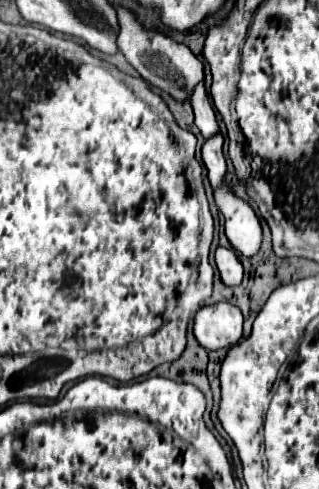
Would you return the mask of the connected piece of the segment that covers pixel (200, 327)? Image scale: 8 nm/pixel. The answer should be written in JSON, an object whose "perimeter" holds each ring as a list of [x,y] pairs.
{"perimeter":[[[228,302],[202,306],[194,316],[192,330],[206,350],[230,348],[242,338],[242,312]]]}

